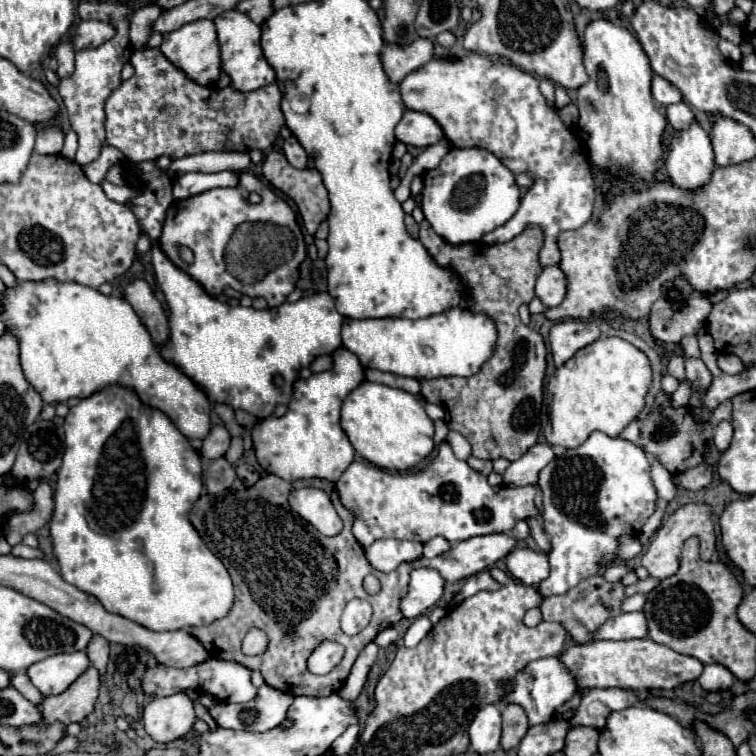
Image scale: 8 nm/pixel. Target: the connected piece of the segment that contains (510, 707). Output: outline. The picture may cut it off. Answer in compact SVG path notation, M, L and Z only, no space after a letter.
M506 704L502 708L502 740L500 746L504 750L512 750L520 744L524 734L528 732L528 718L524 710L516 704Z

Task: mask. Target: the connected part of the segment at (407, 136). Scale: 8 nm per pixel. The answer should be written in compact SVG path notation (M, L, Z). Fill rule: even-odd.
M406 110L396 126L396 140L416 148L428 148L432 144L438 144L442 138L442 128L426 112Z

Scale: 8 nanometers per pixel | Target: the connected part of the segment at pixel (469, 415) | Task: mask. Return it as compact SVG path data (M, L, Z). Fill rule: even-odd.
M424 220L420 224L420 242L440 266L452 268L460 274L464 290L474 298L472 310L488 314L498 326L496 352L476 376L422 380L422 396L426 402L442 404L448 428L460 432L470 442L472 456L490 460L506 458L510 462L518 460L536 444L540 434L548 352L542 336L520 322L518 306L528 304L534 298L534 284L542 272L538 250L542 248L544 234L538 226L528 226L506 244L488 246L484 242L474 242L452 246L444 242Z

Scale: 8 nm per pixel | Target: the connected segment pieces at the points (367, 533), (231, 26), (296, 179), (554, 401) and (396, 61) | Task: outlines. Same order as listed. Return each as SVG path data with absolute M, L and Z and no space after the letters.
M442 442L428 468L418 472L388 472L368 462L352 462L336 482L336 490L342 504L354 514L352 532L364 548L380 538L428 542L434 536L444 536L450 542L458 542L472 536L508 532L516 520L538 516L534 486L498 486L496 494L484 474L452 454L448 442Z
M228 10L222 12L218 18L214 18L218 44L220 44L220 60L222 60L222 72L230 76L230 86L240 92L252 92L256 88L262 88L266 84L276 82L276 74L266 62L260 45L261 26L254 24L246 14Z
M272 150L272 152L268 152L268 154L264 156L262 174L266 176L266 180L268 180L274 188L282 190L286 196L290 196L290 198L296 202L296 206L298 206L298 210L300 210L300 216L302 216L302 220L304 220L306 230L314 236L314 232L318 230L318 224L328 216L328 210L330 210L328 192L326 192L326 188L324 188L324 184L322 184L320 172L314 170L314 168L304 168L304 170L292 168L292 166L288 164L288 160L286 160L284 154Z
M612 336L598 338L596 342L578 350L564 366L548 380L550 396L550 434L548 444L564 448L578 448L594 430L608 436L618 436L644 408L644 396L652 382L648 358L630 342Z
M418 38L408 48L386 44L382 52L384 72L394 84L400 84L410 72L422 68L432 58L434 58L434 42L428 38Z

